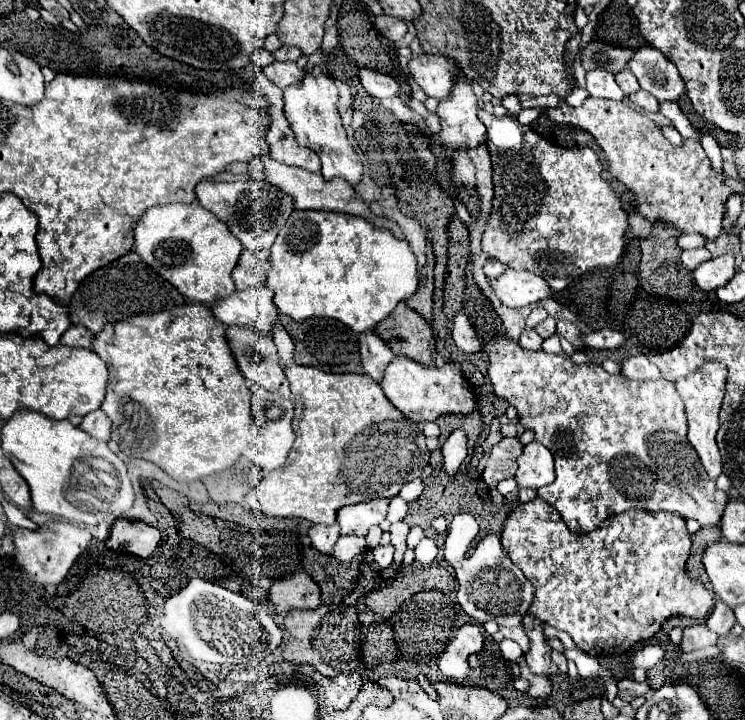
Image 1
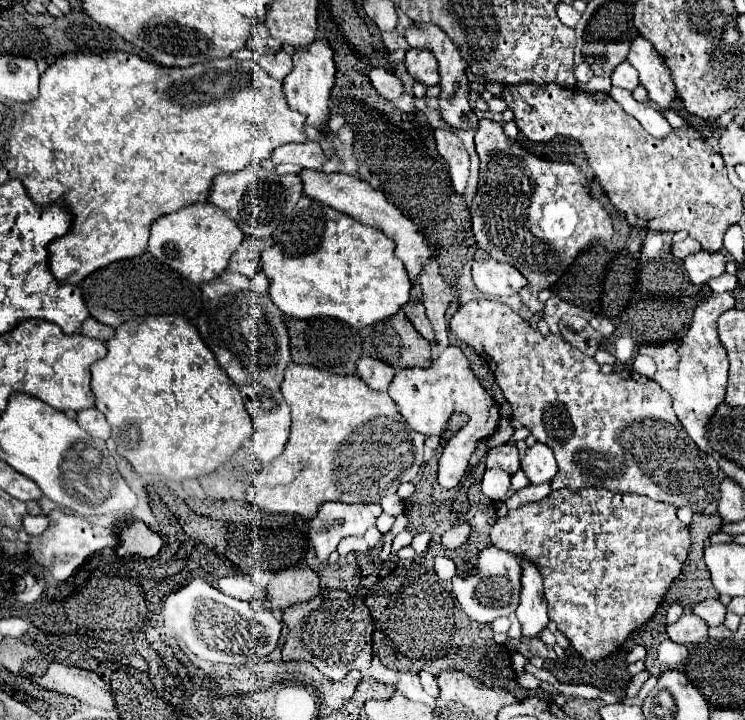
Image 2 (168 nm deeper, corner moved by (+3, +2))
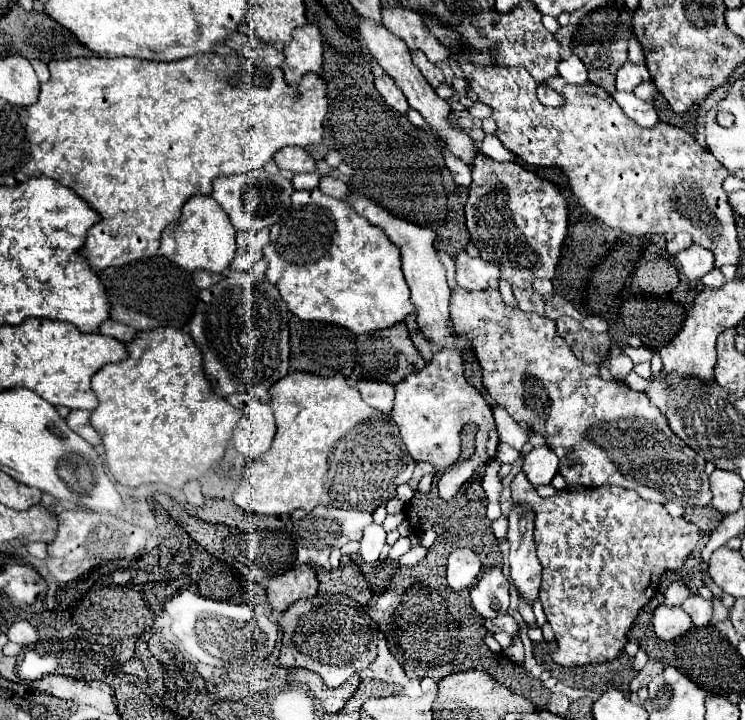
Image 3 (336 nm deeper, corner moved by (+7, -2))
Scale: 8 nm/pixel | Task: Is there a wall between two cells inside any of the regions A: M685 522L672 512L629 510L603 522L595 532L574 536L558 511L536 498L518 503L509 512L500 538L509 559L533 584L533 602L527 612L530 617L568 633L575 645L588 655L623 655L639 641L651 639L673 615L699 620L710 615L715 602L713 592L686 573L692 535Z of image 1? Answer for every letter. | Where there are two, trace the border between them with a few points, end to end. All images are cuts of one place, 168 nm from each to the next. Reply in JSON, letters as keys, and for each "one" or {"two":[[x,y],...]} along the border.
{"A":"one"}

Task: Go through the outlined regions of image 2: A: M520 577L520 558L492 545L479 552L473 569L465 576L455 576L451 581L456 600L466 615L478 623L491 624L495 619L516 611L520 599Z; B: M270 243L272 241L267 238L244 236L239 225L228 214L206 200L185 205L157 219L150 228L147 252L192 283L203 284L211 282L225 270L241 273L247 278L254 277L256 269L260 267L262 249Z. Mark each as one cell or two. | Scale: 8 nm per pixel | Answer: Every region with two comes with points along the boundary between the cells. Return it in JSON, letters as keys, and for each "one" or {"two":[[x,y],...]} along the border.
{"A":"one","B":{"two":[[244,236],[231,253],[227,262],[227,269]]}}

